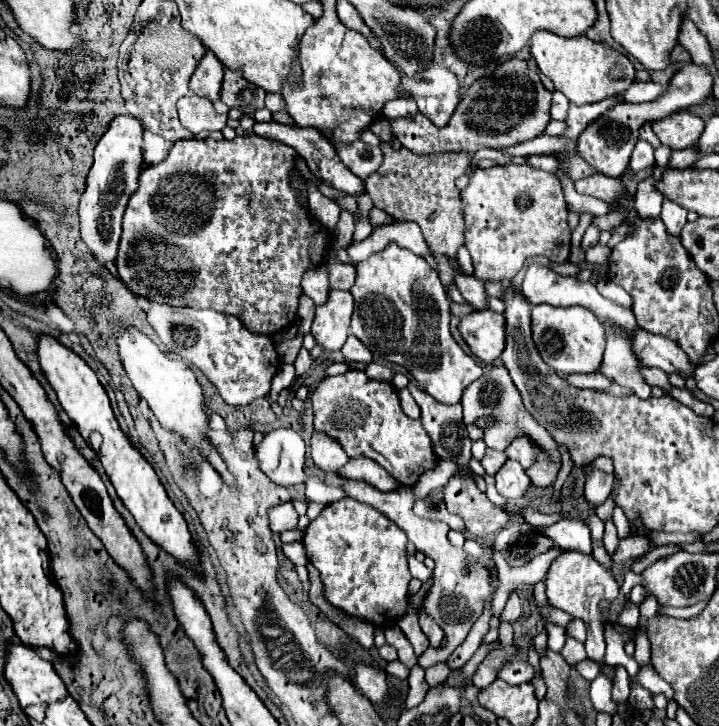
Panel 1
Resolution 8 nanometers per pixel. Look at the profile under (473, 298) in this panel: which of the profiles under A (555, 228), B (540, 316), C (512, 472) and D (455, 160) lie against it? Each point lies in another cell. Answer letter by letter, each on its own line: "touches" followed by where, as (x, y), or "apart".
A: touches (478, 280)
B: apart
C: apart
D: touches (455, 271)

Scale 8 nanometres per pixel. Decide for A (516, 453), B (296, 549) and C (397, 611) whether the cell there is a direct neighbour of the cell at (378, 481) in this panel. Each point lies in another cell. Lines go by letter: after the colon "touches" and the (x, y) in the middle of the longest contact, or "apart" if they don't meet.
A: apart
B: apart
C: apart

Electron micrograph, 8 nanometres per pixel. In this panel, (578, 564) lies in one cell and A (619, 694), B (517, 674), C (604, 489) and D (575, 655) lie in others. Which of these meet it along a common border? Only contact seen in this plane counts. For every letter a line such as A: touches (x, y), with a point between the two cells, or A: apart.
A: touches (614, 674)
B: apart
C: apart
D: touches (585, 650)

